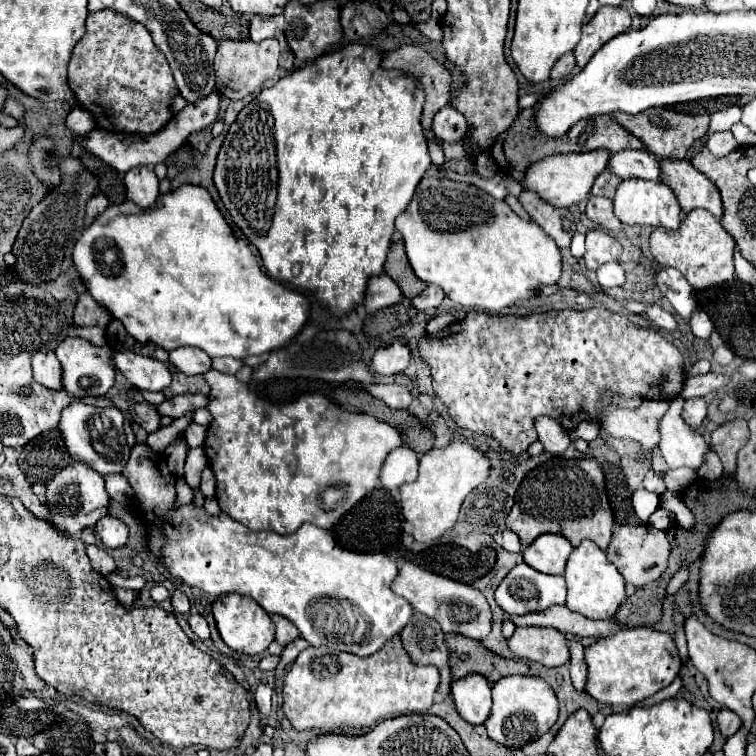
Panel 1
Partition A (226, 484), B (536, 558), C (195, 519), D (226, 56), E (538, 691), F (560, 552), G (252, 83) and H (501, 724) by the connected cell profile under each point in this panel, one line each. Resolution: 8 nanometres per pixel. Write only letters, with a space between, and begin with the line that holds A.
A
B F
C
D G
E H

